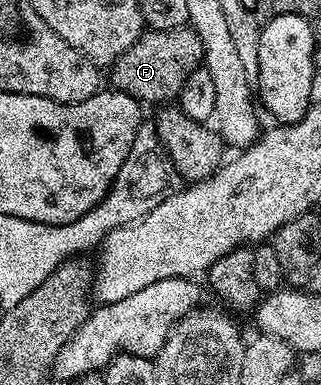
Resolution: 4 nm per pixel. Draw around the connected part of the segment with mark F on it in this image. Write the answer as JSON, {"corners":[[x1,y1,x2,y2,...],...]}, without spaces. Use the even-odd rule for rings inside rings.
{"corners":[[190,27,182,29,174,29,173,31,157,31,152,29,144,32,142,37,137,39,137,43,133,43,133,47,129,47,129,51,125,51,125,55,117,58,114,65,110,66,111,81,116,90,120,93,128,93,130,97,134,97,140,103,146,101,163,101,159,103,167,103,170,99,178,98,181,87,185,87,185,81,189,79,189,75,193,75,193,71,200,68,204,64,202,41,199,35]]}

